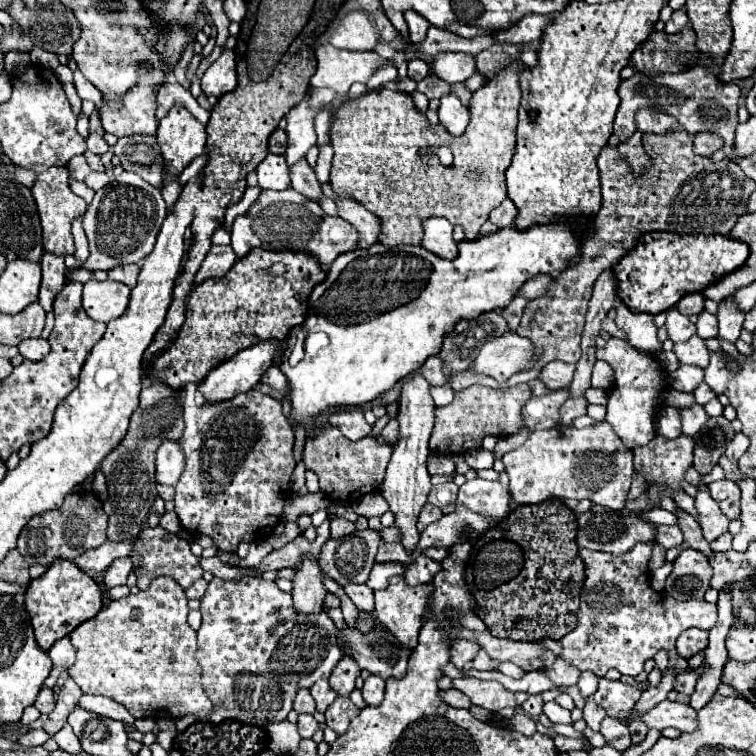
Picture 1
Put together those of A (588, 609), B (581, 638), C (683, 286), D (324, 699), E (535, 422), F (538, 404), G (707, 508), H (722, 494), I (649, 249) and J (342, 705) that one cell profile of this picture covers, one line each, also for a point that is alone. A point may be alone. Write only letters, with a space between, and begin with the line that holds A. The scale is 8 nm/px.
A B
C I
D
E F
G
H
J

